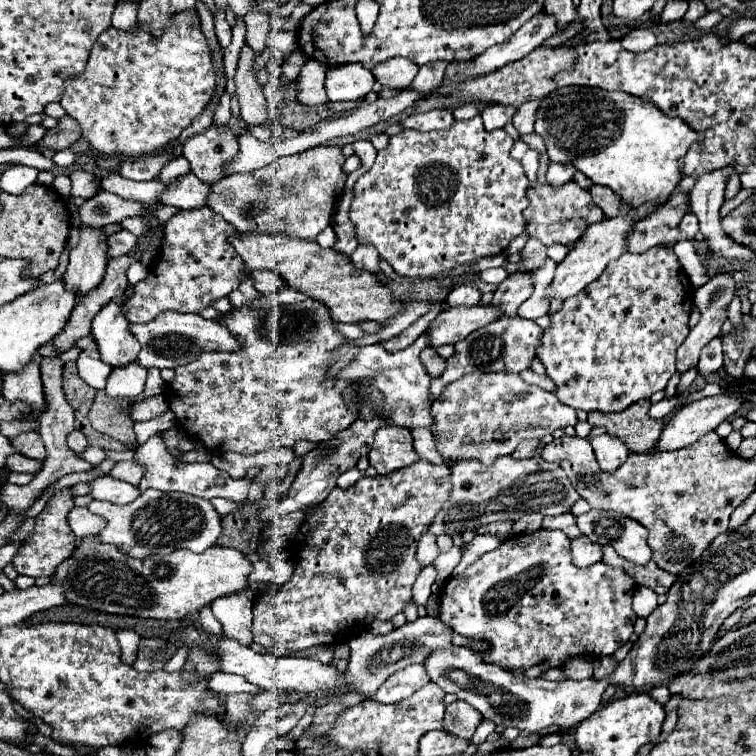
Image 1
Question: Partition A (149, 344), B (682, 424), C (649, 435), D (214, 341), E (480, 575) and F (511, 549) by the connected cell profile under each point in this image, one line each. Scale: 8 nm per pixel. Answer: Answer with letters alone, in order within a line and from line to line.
A D
B
C
E F

